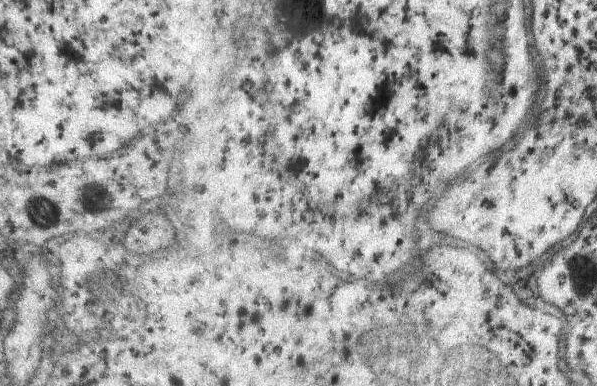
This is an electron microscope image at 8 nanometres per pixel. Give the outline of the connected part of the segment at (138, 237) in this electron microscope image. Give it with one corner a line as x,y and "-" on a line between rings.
148,212
130,224
124,238
124,246
132,254
152,254
174,240
174,228
164,214

